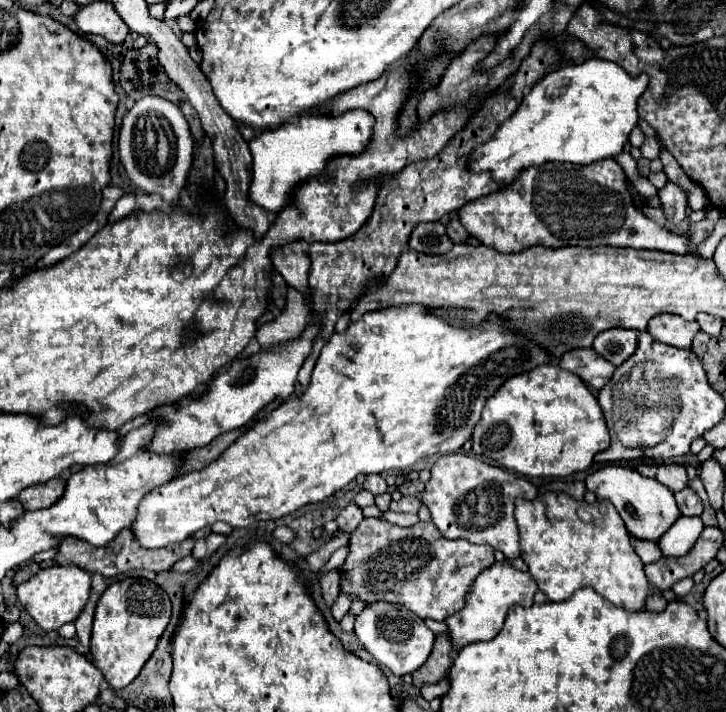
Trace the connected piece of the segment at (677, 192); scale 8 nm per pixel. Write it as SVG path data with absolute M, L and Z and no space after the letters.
M668 182L662 190L658 190L658 196L664 206L664 214L670 222L682 222L686 218L688 208L688 196L686 190L674 182Z

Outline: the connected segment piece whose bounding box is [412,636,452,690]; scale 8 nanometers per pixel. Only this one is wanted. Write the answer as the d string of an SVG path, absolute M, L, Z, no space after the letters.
M438 636L428 662L416 674L412 674L414 686L420 690L424 684L440 682L442 678L448 676L450 666L452 666L452 642L448 636Z

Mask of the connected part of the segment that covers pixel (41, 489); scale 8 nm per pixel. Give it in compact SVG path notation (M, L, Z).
M56 478L56 480L48 480L48 484L34 484L24 488L18 500L22 502L24 510L40 510L54 504L62 494L64 494L64 480Z

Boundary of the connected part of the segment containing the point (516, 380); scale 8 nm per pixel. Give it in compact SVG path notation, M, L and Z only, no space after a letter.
M542 364L540 368L512 376L512 380L506 380L496 390L496 394L488 398L482 410L482 418L472 434L474 454L492 458L516 474L544 476L544 478L548 476L562 478L574 472L588 470L594 454L606 450L608 444L610 444L610 434L594 394L576 374L566 372L560 366L552 364Z

